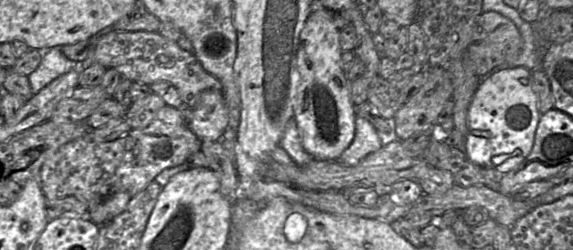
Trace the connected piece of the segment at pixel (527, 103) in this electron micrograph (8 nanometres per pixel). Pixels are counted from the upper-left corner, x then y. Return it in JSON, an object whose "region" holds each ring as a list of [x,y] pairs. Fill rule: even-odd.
{"region":[[[525,67],[500,69],[489,76],[481,77],[467,112],[468,135],[464,152],[469,159],[484,168],[507,173],[517,167],[531,152],[535,132],[541,117],[537,96],[531,84],[531,70]]]}

